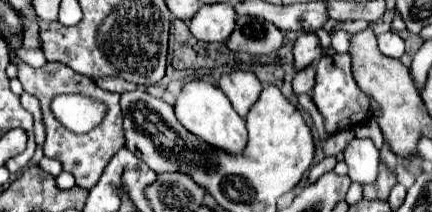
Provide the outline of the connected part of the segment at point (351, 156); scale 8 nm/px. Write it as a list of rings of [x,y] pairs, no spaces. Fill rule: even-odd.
[[[352,139],[344,149],[348,177],[358,185],[374,183],[378,177],[378,149],[370,139]]]

